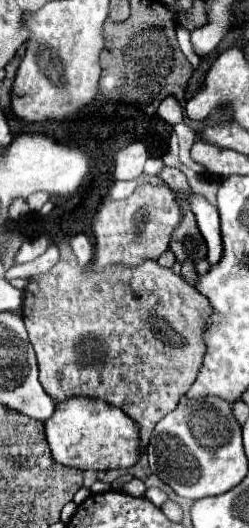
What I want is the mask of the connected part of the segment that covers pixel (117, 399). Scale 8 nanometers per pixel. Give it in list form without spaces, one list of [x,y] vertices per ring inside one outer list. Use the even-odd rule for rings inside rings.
[[[67,238],[59,242],[59,262],[49,272],[29,278],[29,282],[27,282],[25,290],[23,290],[23,320],[25,320],[27,332],[29,332],[29,340],[31,340],[33,348],[35,348],[35,354],[37,354],[39,380],[41,380],[43,388],[47,390],[47,394],[57,402],[67,400],[67,398],[77,398],[77,396],[99,398],[99,400],[105,400],[107,404],[123,410],[139,426],[139,450],[141,452],[145,452],[155,424],[179,404],[181,396],[185,396],[187,390],[191,388],[191,384],[195,382],[195,376],[197,376],[197,372],[201,368],[203,352],[205,352],[203,338],[199,336],[199,332],[203,330],[203,316],[207,316],[207,298],[199,296],[199,292],[189,282],[185,282],[181,276],[177,276],[171,268],[163,268],[155,260],[145,260],[145,262],[141,262],[137,266],[109,264],[105,270],[97,272],[97,270],[93,270],[93,266],[87,266],[87,268],[79,266],[79,262],[77,262]]]

